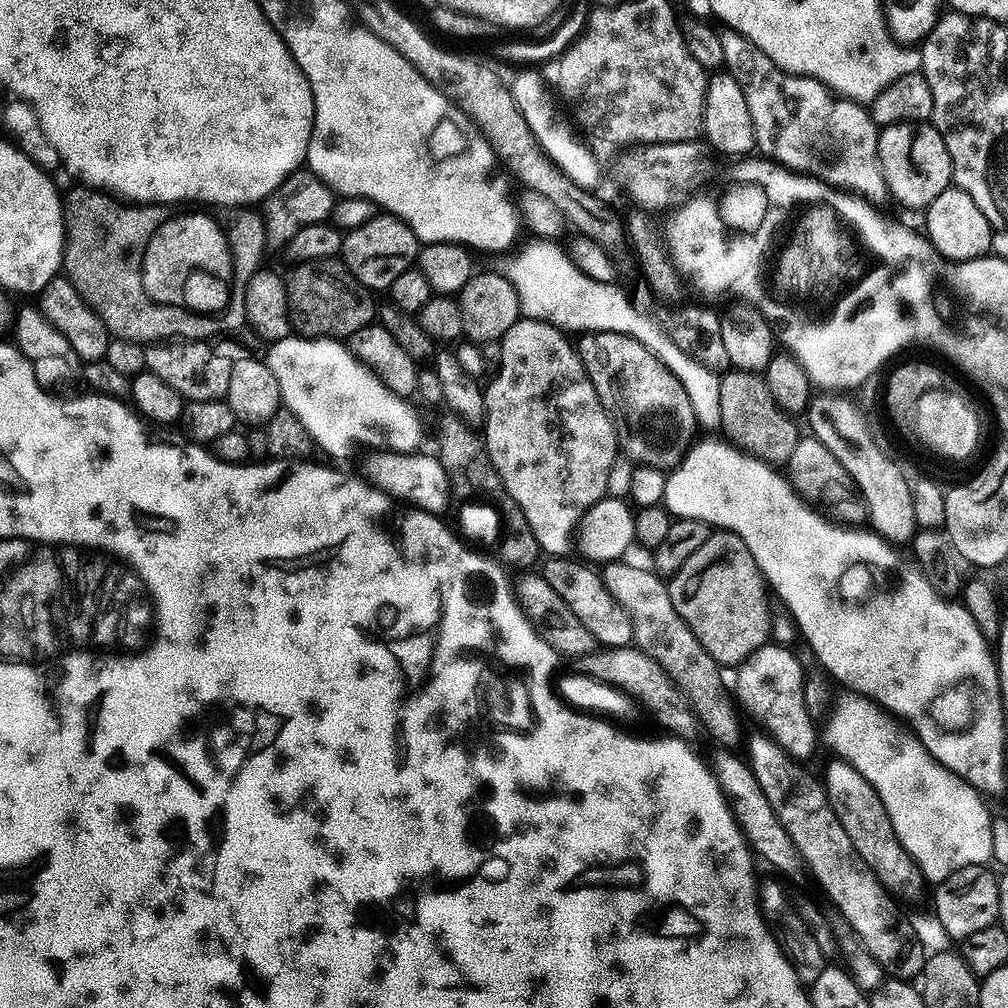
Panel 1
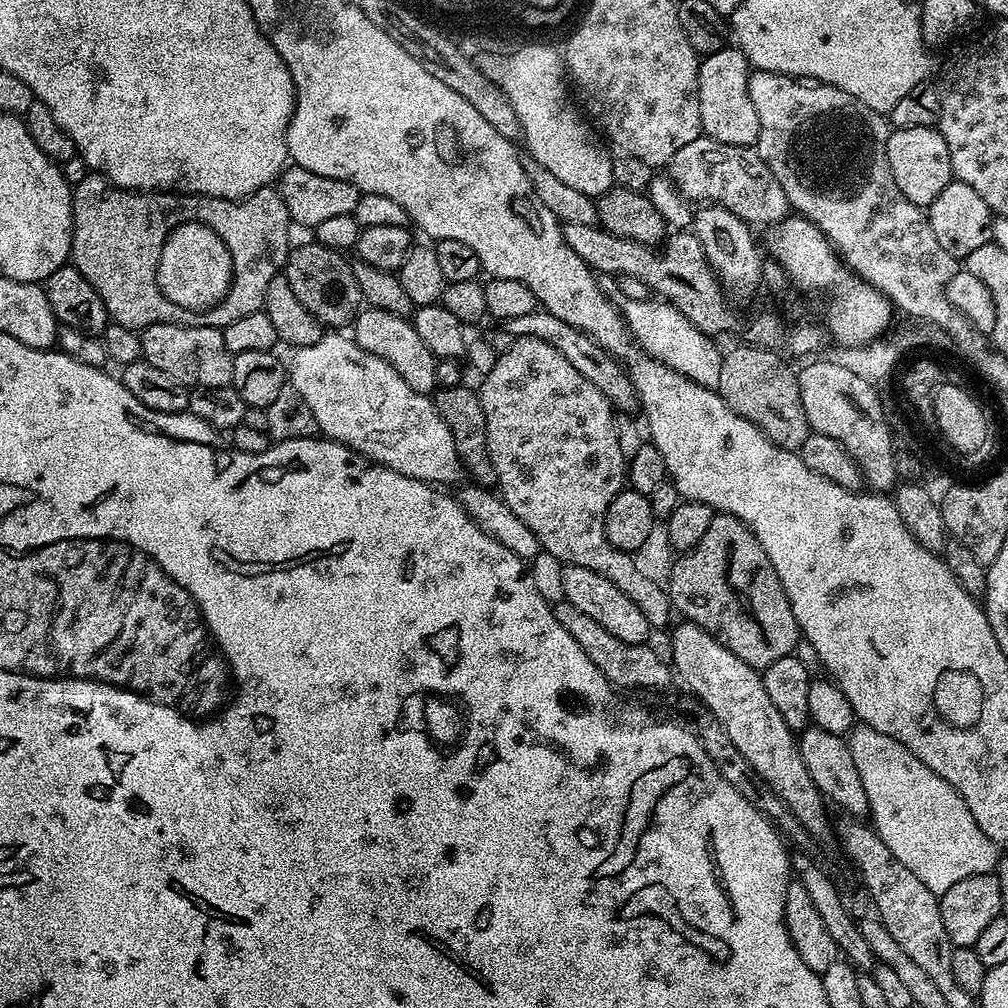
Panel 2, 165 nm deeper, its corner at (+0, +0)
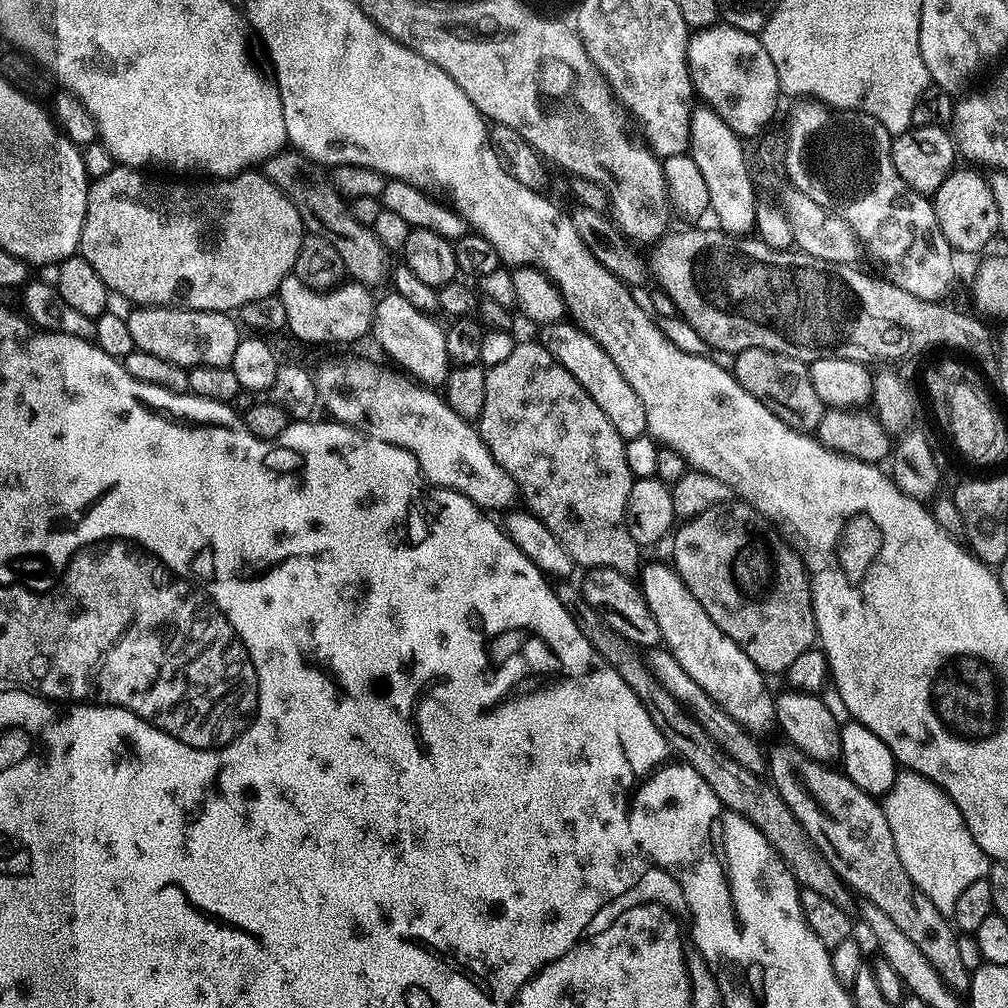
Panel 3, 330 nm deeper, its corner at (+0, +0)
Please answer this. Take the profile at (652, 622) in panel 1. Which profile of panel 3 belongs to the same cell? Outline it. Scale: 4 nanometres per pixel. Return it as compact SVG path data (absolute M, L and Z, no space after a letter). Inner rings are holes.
M533 342L533 344L517 343L513 352L500 365L487 369L486 402L482 402L478 431L480 437L486 442L494 462L498 462L498 466L502 466L502 470L506 470L506 474L510 474L510 478L516 483L516 491L523 507L529 512L533 512L544 523L546 530L550 530L550 534L554 534L554 538L558 538L558 542L562 542L562 546L566 546L566 554L570 554L573 565L580 567L581 564L581 569L584 570L609 568L610 570L618 570L618 574L626 574L630 577L635 577L641 571L641 545L636 544L634 538L630 538L628 524L624 521L626 502L630 498L634 479L630 466L626 466L625 440L618 434L618 430L614 430L614 426L610 426L610 418L606 418L606 414L602 414L598 402L594 402L594 398L590 398L590 394L586 394L586 390L582 390L578 378L574 378L574 374L570 374L570 370L566 370L566 366L558 363L556 357L550 350L546 350L543 344L539 342Z

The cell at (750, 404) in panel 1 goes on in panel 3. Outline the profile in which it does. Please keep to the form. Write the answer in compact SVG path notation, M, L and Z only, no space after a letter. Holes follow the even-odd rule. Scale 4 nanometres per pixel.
M751 348L735 353L730 369L736 381L766 410L770 410L786 426L790 426L795 432L815 433L818 422L822 422L822 414L826 405L822 398L818 398L818 390L814 390L814 382L810 382L808 364L802 360L795 360L789 356L783 356L770 350Z

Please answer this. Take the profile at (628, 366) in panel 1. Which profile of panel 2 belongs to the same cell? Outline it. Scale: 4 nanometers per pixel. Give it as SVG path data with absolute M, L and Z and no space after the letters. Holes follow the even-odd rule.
M537 310L530 314L522 314L522 318L506 320L504 329L516 337L530 336L538 338L542 342L550 342L550 346L558 349L566 358L566 362L570 362L570 366L574 366L574 370L578 370L583 376L590 378L590 382L594 382L594 386L598 386L598 390L605 392L617 409L628 408L631 404L637 403L632 378L628 375L623 363L609 354L597 340L586 335L581 328L570 326L570 322L562 322L562 318L554 318L554 314Z

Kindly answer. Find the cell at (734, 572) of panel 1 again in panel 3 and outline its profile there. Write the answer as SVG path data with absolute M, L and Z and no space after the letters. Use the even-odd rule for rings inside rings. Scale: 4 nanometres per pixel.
M739 498L727 500L724 504L710 506L710 510L692 520L683 521L675 529L671 540L671 563L682 582L686 582L690 594L702 602L702 610L714 618L718 627L741 648L760 672L787 673L790 662L806 654L806 650L817 643L812 583L808 581L804 559L758 510Z

